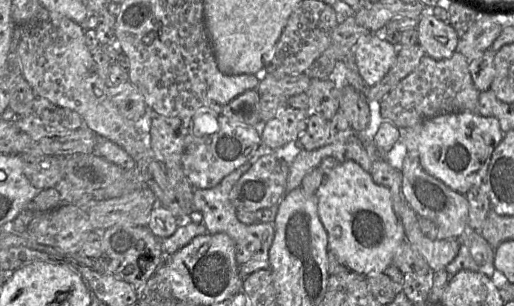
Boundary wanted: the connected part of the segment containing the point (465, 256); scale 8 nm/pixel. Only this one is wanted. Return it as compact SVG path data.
M471 230L460 237L457 256L446 269L449 278L461 270L470 270L492 277L495 272L495 249L482 236L480 231Z

